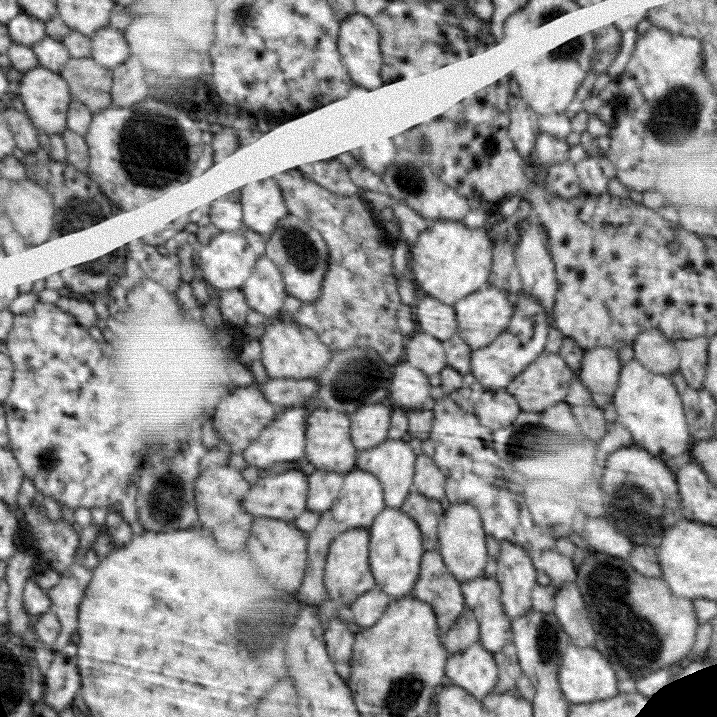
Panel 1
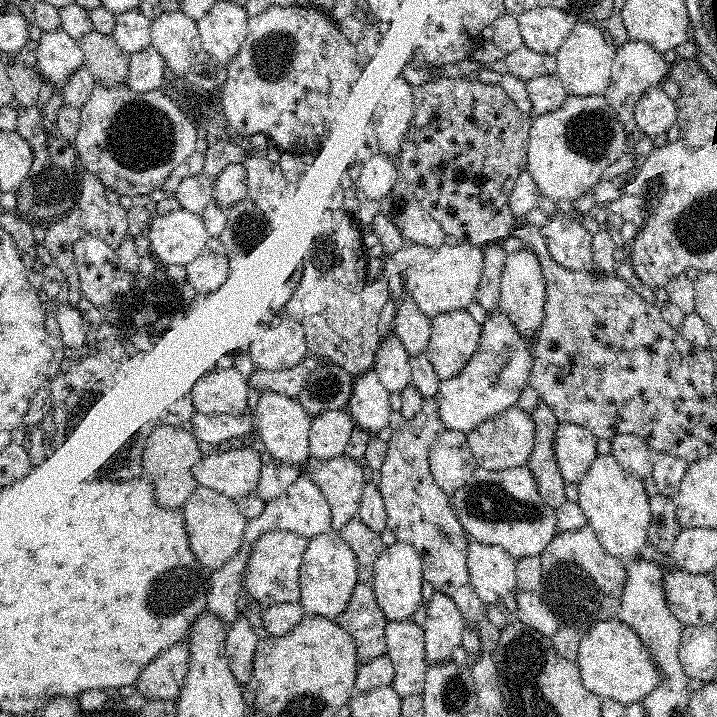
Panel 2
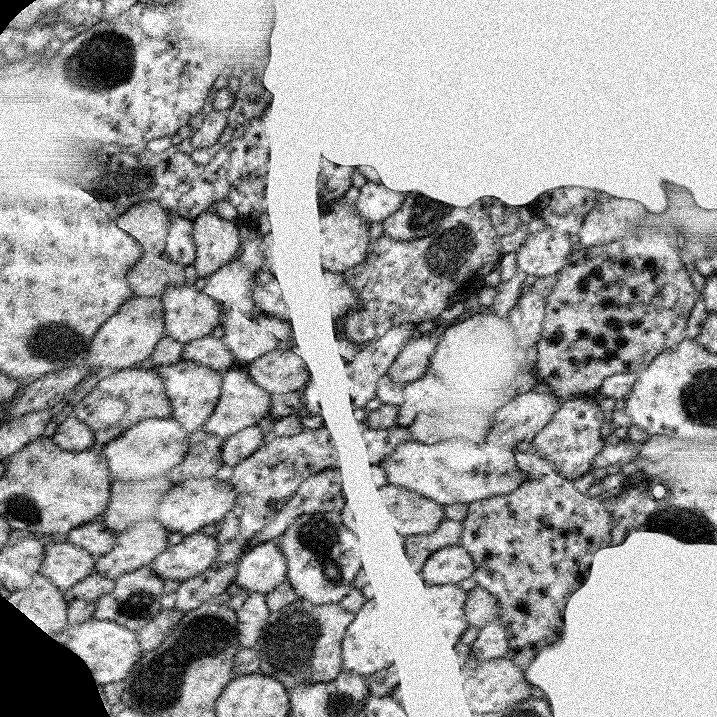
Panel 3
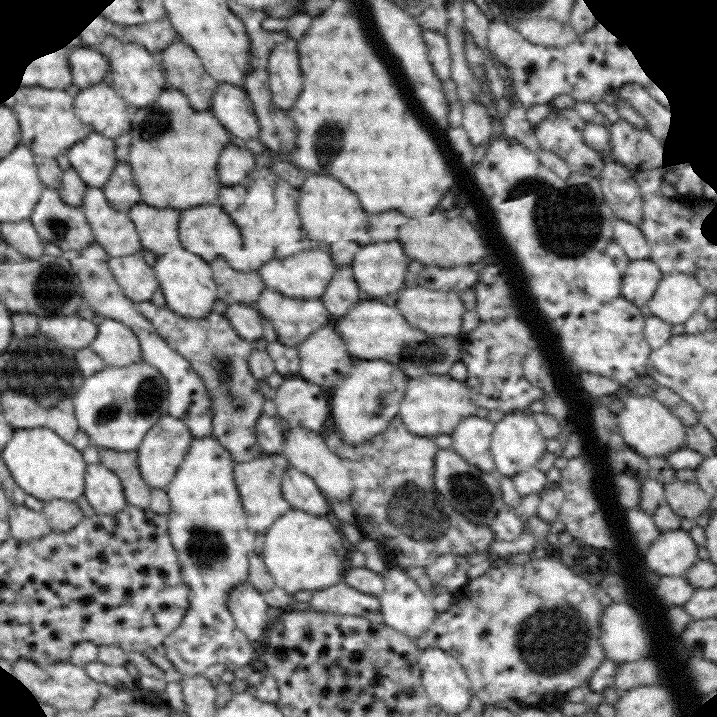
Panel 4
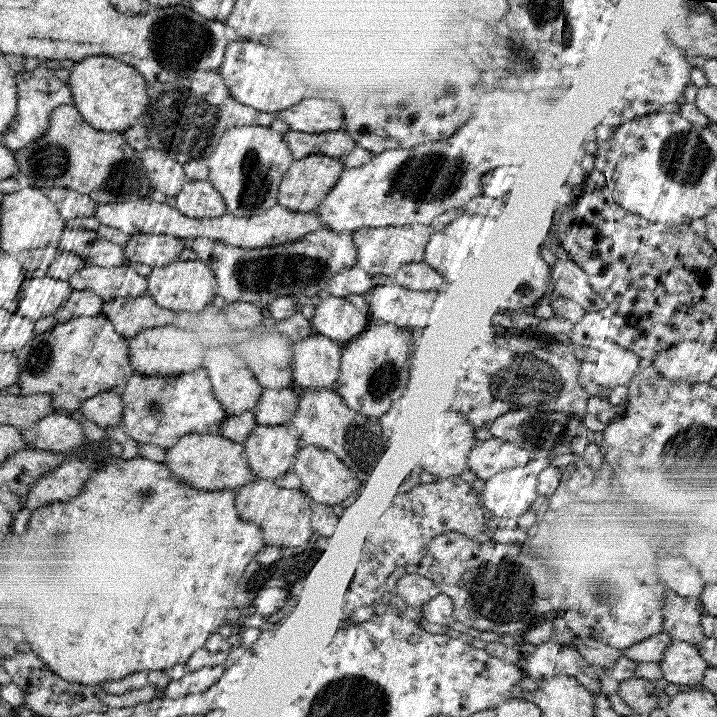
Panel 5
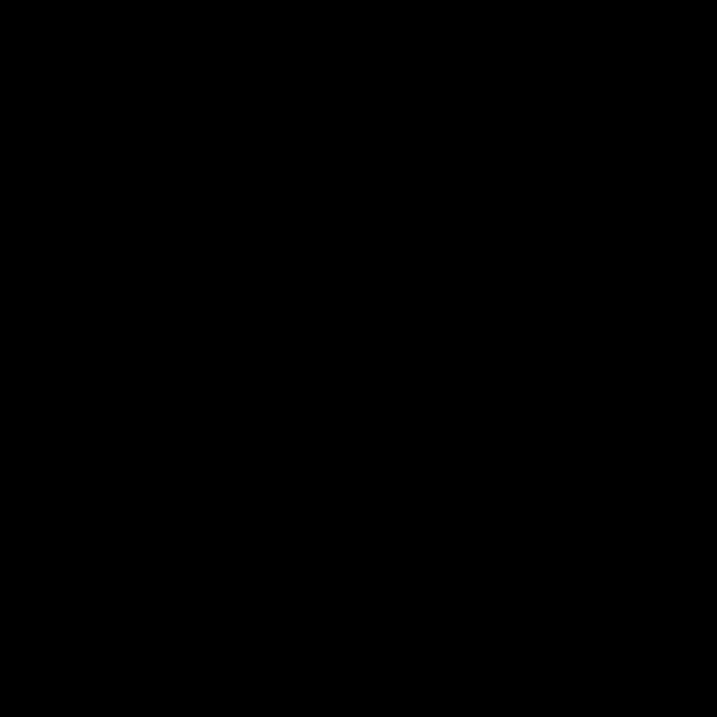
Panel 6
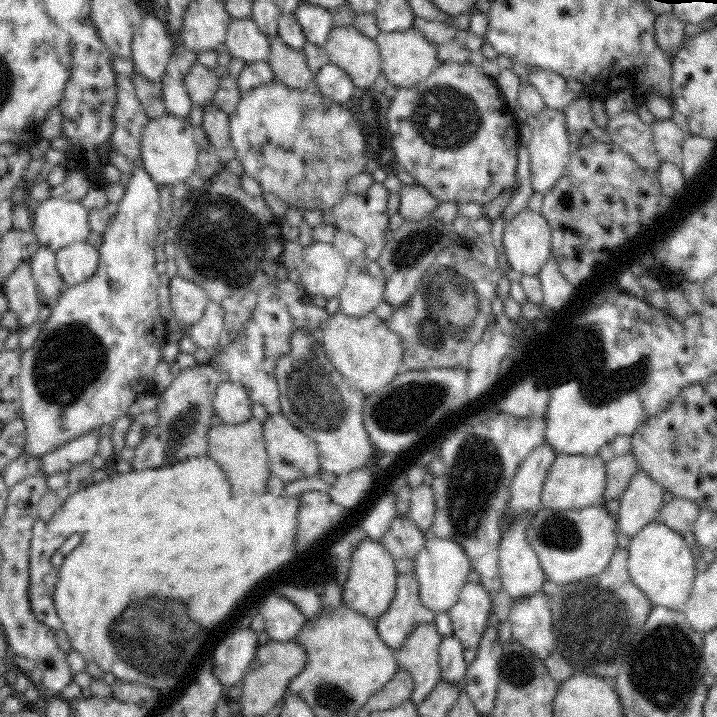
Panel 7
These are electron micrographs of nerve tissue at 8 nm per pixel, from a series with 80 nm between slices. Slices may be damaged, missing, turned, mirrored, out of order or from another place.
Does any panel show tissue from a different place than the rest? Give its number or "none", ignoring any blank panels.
none

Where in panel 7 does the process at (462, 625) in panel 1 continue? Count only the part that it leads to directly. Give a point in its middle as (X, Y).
(400, 689)

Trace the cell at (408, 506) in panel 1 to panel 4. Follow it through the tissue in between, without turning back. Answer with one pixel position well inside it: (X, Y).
(244, 287)

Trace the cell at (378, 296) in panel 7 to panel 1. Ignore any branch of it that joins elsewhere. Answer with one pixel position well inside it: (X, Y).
(264, 292)

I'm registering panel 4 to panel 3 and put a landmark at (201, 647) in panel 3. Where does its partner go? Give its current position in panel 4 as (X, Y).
(38, 277)

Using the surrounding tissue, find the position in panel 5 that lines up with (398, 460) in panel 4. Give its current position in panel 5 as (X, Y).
(470, 393)

